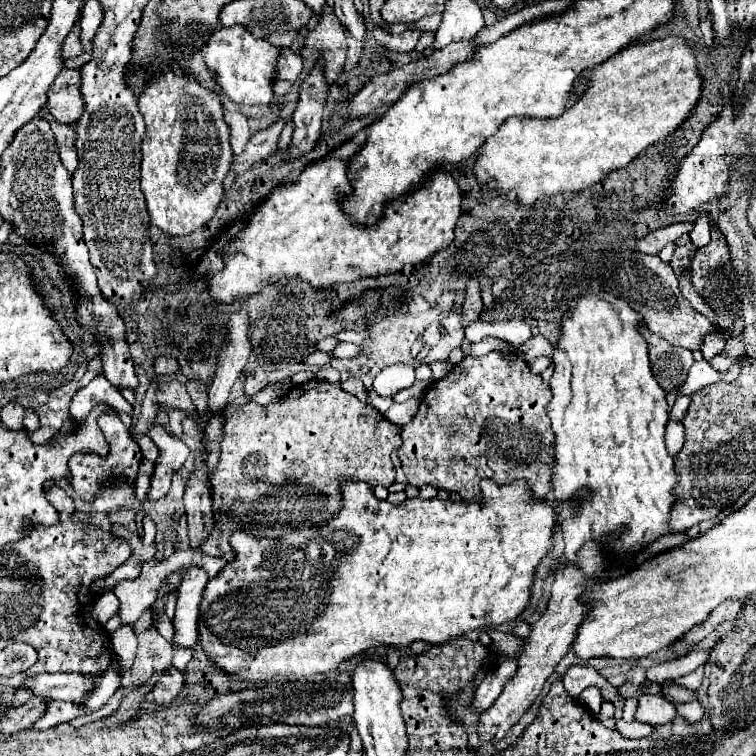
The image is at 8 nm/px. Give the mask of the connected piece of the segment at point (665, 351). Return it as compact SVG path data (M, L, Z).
M641 328L641 334L645 334L645 340L649 342L649 358L657 382L665 392L677 392L677 386L687 380L689 368L695 362L691 350L671 346L667 340L645 328Z

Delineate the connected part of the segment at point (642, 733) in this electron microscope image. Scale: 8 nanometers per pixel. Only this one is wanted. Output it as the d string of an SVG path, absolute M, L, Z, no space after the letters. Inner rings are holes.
M617 720L617 730L627 736L627 738L647 738L655 732L655 726L651 724L645 724L645 722L623 722L623 720Z

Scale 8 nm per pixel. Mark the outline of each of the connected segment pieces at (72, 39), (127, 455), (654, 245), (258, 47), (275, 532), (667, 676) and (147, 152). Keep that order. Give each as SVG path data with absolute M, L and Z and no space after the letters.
M75 26L71 30L71 34L65 38L63 42L63 58L71 58L71 56L79 56L83 52L81 44L79 44L79 26Z
M111 410L111 412L103 412L97 418L99 428L103 430L107 442L109 442L109 454L97 456L97 454L85 454L85 452L77 452L71 456L69 460L69 470L71 470L71 486L75 490L75 494L85 500L85 502L93 502L95 494L103 490L103 484L109 484L109 480L115 476L117 480L125 480L125 482L133 482L137 478L137 470L139 464L143 460L143 454L137 446L137 442L133 440L133 436L127 432L127 428L121 422L121 416Z
M677 222L677 224L669 224L665 228L653 230L637 242L637 248L645 254L659 254L665 244L677 240L685 232L691 232L693 226L695 226L695 222Z
M221 26L205 44L205 62L215 74L221 90L233 102L243 106L275 106L277 94L273 92L273 84L279 52L279 46L255 38L249 30L245 30L245 26Z
M309 380L305 384L297 384L293 386L281 400L273 402L273 404L267 404L267 406L261 406L257 402L247 402L243 406L237 406L237 404L231 404L227 406L225 410L225 428L223 428L223 442L221 442L221 456L219 456L219 466L217 470L209 476L211 480L211 500L213 500L213 514L215 514L215 530L213 534L205 540L205 544L201 546L203 554L207 556L217 556L217 558L223 558L227 562L233 560L233 548L229 546L229 538L233 536L233 532L237 530L245 530L247 534L253 534L255 538L281 538L293 530L311 530L311 528L319 528L319 526L325 526L329 522L329 518L333 518L333 514L337 514L337 510L341 508L341 488L337 488L337 480L341 478L361 478L363 482L367 482L371 488L375 486L391 486L395 482L395 468L393 468L393 462L391 462L391 452L395 448L401 446L401 438L399 434L395 432L393 424L383 416L379 414L373 406L369 404L361 404L355 396L347 394L343 388L341 388L341 382L323 382L323 380Z
M695 648L689 654L674 661L654 665L647 670L646 679L663 684L665 680L677 679L693 672L696 667L704 664L712 648Z
M173 72L153 76L145 90L137 98L139 112L145 118L147 132L141 142L141 190L147 200L147 210L151 216L151 224L159 226L165 234L185 236L207 224L221 198L223 198L223 178L231 170L233 150L229 144L229 126L223 118L223 104L219 96L197 82L197 78L189 72L175 76Z

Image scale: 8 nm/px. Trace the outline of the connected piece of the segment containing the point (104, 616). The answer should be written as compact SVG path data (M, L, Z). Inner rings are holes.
M105 592L101 596L101 600L96 602L96 609L93 609L93 617L101 625L105 625L107 621L118 613L120 601L113 592Z

